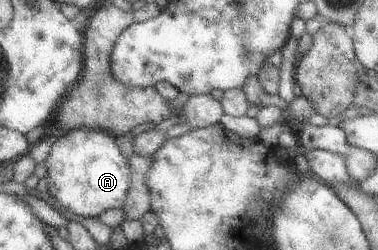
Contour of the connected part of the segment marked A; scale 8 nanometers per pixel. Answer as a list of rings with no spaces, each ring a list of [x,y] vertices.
[[[76,128],[55,140],[45,164],[48,192],[59,206],[89,218],[97,218],[105,211],[125,206],[131,169],[128,157],[121,153],[116,138],[117,135],[107,130]]]

